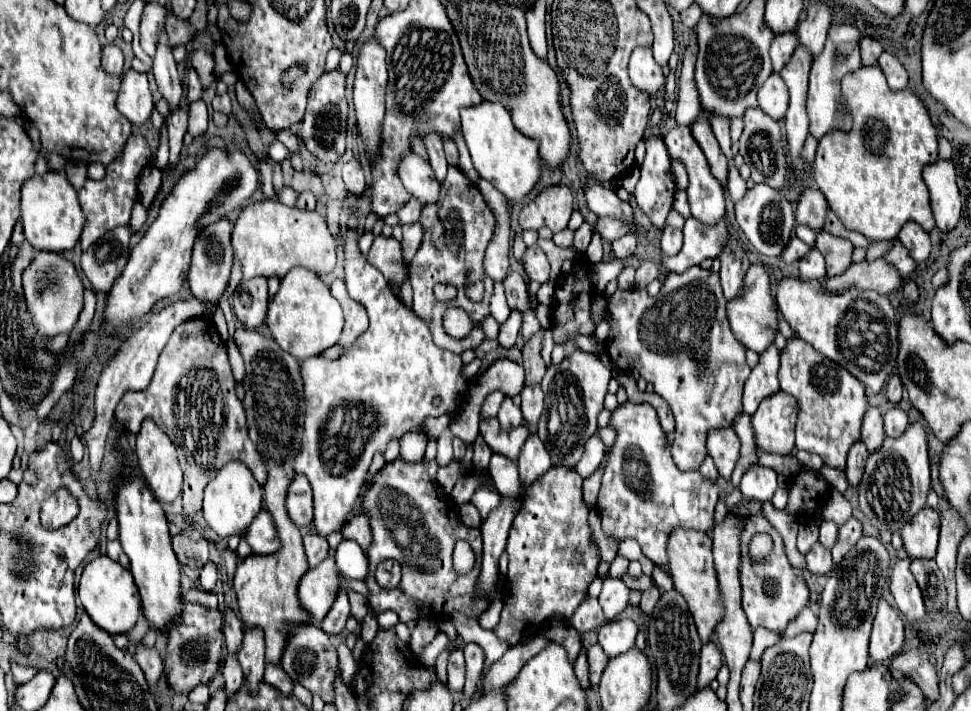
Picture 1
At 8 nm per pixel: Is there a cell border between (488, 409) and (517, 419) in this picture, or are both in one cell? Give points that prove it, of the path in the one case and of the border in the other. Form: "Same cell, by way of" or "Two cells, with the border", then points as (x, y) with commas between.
Two cells, with the border (497, 417), (497, 414), (501, 409), (501, 404), (503, 404), (503, 400), (505, 400), (506, 396)

